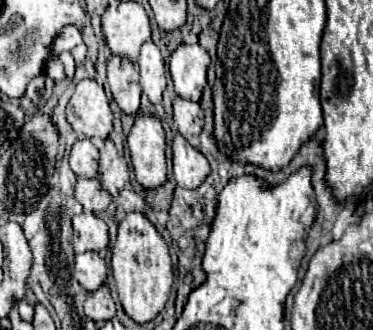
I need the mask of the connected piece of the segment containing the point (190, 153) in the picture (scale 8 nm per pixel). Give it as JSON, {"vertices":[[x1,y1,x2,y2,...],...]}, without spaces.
{"vertices":[[176,134,172,144,172,164,176,182,182,188,198,188,210,174,210,164,206,156,190,146,180,134]]}

